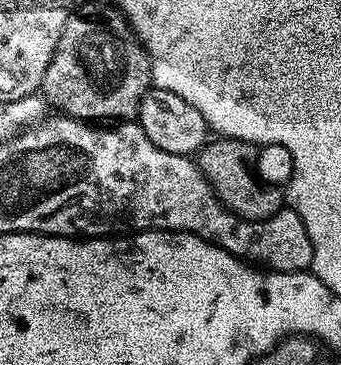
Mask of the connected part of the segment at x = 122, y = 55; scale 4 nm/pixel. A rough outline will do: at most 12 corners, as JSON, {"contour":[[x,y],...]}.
{"contour":[[71,16],[40,93],[79,120],[137,119],[152,86],[129,28]]}

